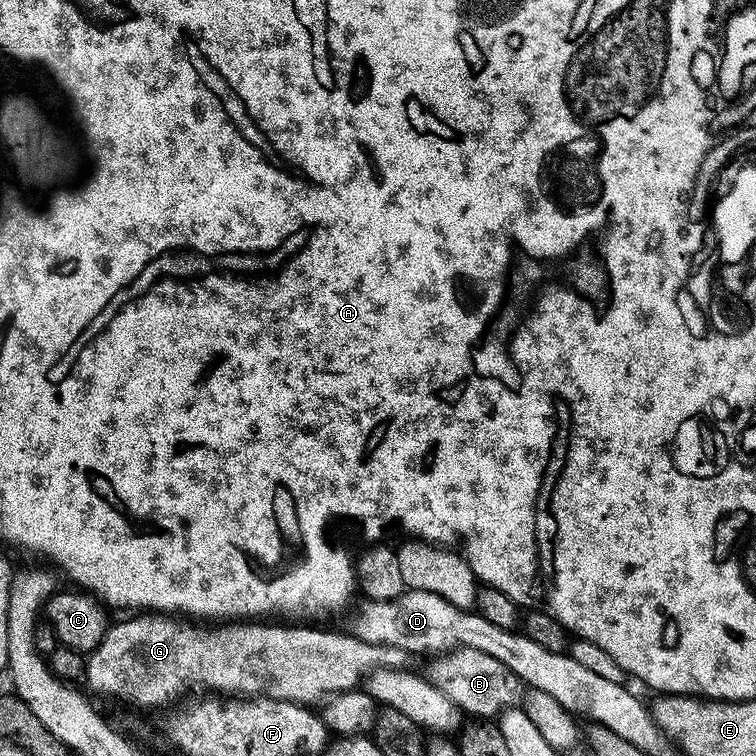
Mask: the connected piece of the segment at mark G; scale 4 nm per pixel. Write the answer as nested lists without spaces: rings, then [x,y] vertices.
[[[139,613],[134,618],[130,618],[128,620],[124,620],[118,624],[113,623],[109,625],[109,628],[105,632],[103,636],[102,642],[99,644],[98,647],[92,653],[89,653],[87,660],[85,661],[85,683],[89,684],[89,686],[96,692],[100,694],[110,694],[116,698],[122,698],[124,700],[128,700],[142,708],[164,708],[167,709],[169,706],[175,705],[177,701],[181,699],[179,698],[180,695],[183,694],[184,691],[187,690],[191,684],[201,684],[202,687],[208,688],[204,690],[211,690],[213,693],[216,694],[235,694],[237,697],[240,698],[251,698],[254,696],[269,696],[270,698],[274,698],[275,700],[289,700],[290,702],[294,702],[295,704],[302,704],[305,706],[316,706],[319,705],[321,702],[327,701],[329,698],[336,696],[340,692],[350,692],[353,691],[367,677],[369,674],[376,671],[378,668],[399,668],[401,670],[407,669],[409,667],[408,660],[410,660],[409,653],[403,652],[402,650],[398,650],[397,648],[391,648],[390,646],[382,646],[381,644],[371,644],[370,642],[362,642],[358,639],[357,636],[353,636],[349,634],[347,631],[344,632],[327,632],[324,628],[283,628],[283,623],[280,622],[224,622],[221,623],[219,626],[204,626],[208,628],[199,628],[199,623],[196,622],[189,622],[187,619],[184,618],[173,618],[171,615],[168,614],[147,614],[147,613]]]

